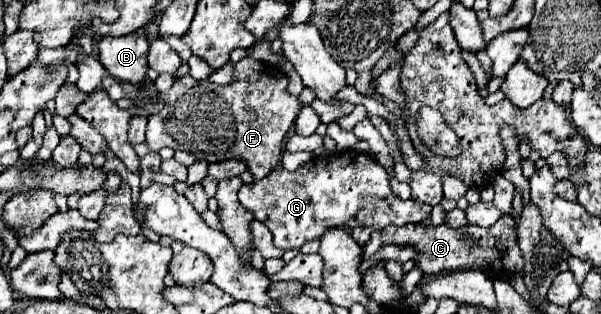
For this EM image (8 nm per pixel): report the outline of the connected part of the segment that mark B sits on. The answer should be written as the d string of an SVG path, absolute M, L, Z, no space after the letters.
M145 29L127 37L101 37L99 61L115 79L141 85L147 79L147 45Z

